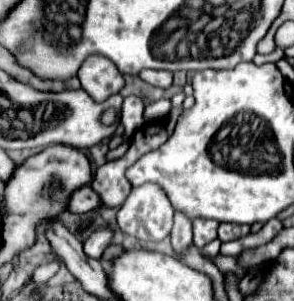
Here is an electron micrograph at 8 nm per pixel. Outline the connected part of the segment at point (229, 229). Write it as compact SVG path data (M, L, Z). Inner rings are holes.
M221 223L219 225L219 239L221 241L233 241L233 239L239 239L247 233L249 233L247 225L239 225L239 223Z

